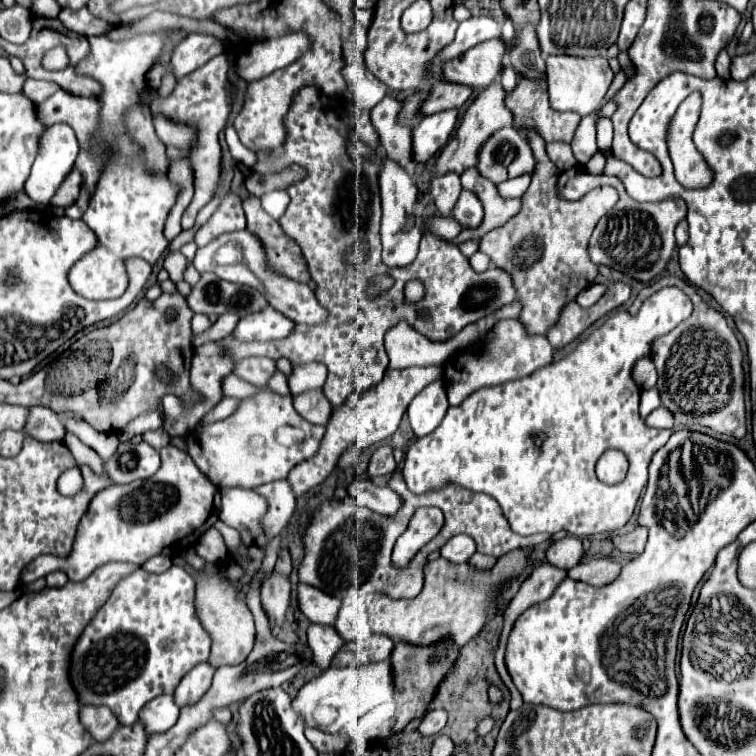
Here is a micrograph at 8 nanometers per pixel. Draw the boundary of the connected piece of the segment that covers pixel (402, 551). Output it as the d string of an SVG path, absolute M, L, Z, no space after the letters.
M421 508L419 512L415 512L409 528L405 530L405 534L399 536L393 548L391 562L395 564L395 568L407 568L411 556L415 556L415 552L419 552L419 548L429 542L427 538L433 538L433 522L441 524L441 516L435 508Z

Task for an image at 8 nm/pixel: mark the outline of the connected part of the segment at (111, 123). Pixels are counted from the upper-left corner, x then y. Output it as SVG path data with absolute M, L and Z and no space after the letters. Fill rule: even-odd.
M161 30L153 34L137 34L119 42L109 36L91 36L89 56L75 66L77 74L91 76L101 84L101 94L97 96L101 108L91 154L107 154L107 162L99 172L95 194L83 214L83 222L97 236L97 246L69 272L71 288L91 300L119 298L127 290L125 260L143 258L149 264L155 264L169 246L169 240L163 236L163 228L177 200L179 184L169 178L167 170L153 172L145 166L141 160L143 148L129 136L125 114L129 108L137 106L145 90L149 90L147 72L167 48L177 44L173 34L175 30Z

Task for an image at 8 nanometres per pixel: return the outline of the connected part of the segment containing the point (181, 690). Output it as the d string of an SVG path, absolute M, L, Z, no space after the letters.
M201 662L197 664L191 672L187 672L187 676L183 676L183 680L179 682L177 690L175 690L175 702L179 706L187 706L187 704L195 704L211 686L215 668L209 662Z

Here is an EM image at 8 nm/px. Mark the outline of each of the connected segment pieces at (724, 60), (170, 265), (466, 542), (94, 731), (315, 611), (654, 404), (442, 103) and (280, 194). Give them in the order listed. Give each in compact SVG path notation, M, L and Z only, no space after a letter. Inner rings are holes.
M723 48L719 54L717 54L717 60L715 60L715 68L717 68L717 76L727 80L729 78L729 64L731 64L731 58L727 54L727 50Z
M169 252L165 258L165 270L169 272L173 282L181 282L183 280L183 272L187 270L187 258L181 252Z
M461 534L461 536L457 536L457 538L451 538L451 540L441 548L441 556L443 556L445 560L455 562L455 564L467 562L475 552L477 552L475 540L471 540L467 534Z
M81 706L79 718L95 742L109 740L117 728L115 716L111 714L109 708L103 708L103 706L101 708L99 706Z
M299 584L297 588L297 598L299 598L299 608L301 612L315 624L325 624L325 626L335 626L337 612L341 608L341 600L337 596L329 596L313 586Z
M651 388L651 390L641 392L641 416L643 416L643 420L649 416L651 410L655 410L659 406L661 406L661 400L659 400L657 388Z
M439 82L435 84L431 96L423 104L425 114L435 114L441 110L449 108L461 108L473 94L473 88L467 88L463 84L449 84L449 82Z
M275 190L275 192L267 192L261 196L261 206L269 210L269 216L273 216L275 220L279 220L285 212L289 204L289 196L283 190Z

